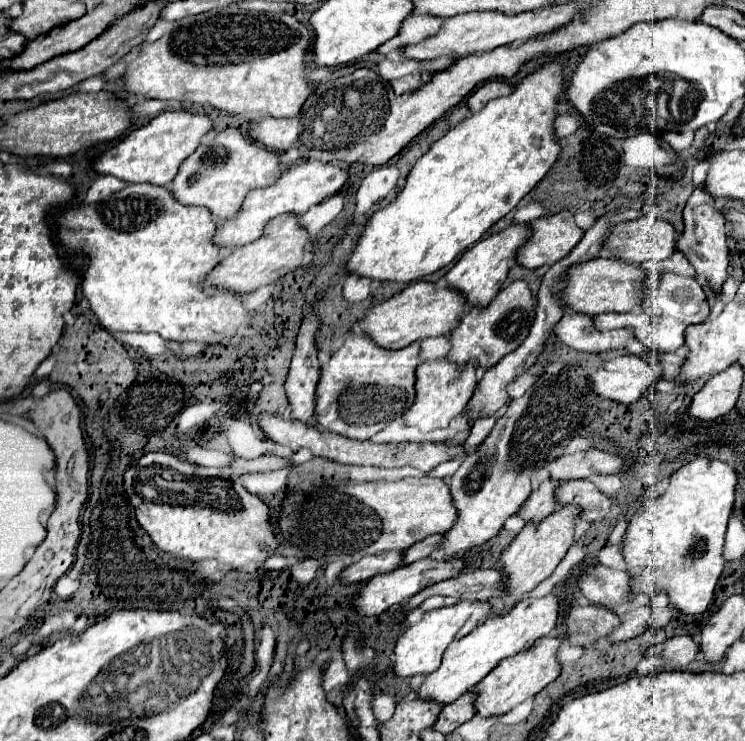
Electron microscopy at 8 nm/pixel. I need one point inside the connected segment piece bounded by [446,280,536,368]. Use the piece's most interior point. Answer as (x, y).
(487, 334)

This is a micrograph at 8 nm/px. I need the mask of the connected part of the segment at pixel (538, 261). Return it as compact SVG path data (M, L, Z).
M558 212L530 222L532 238L518 252L516 260L524 268L556 264L582 240L584 230L574 222L574 214Z

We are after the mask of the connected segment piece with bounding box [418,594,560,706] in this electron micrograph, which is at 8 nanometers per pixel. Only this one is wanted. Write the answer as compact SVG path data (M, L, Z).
M548 594L544 598L534 598L534 596L524 596L512 612L506 612L504 616L488 616L478 628L474 628L464 640L452 642L444 654L442 666L428 674L428 678L422 682L418 694L422 698L432 698L438 700L442 706L448 702L454 702L462 694L470 692L484 676L490 674L498 666L500 660L514 656L528 646L532 646L538 638L548 636L548 632L556 626L560 614L560 598L556 594Z

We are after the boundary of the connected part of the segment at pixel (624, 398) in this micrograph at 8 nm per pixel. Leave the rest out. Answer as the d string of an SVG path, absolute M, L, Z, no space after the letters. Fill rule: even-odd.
M624 354L590 374L598 396L622 404L638 402L662 378L660 364L650 364L638 354Z

